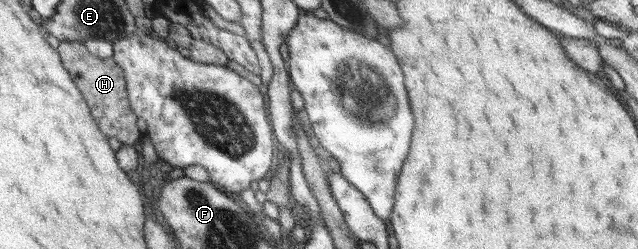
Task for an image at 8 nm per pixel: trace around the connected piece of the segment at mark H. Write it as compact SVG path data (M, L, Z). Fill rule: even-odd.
M74 40L60 42L58 54L62 66L73 75L74 84L87 101L92 118L100 127L102 134L116 137L122 144L131 146L134 146L138 140L141 141L143 134L137 127L138 117L133 113L129 102L128 79L113 57L108 59L95 57L82 42Z

